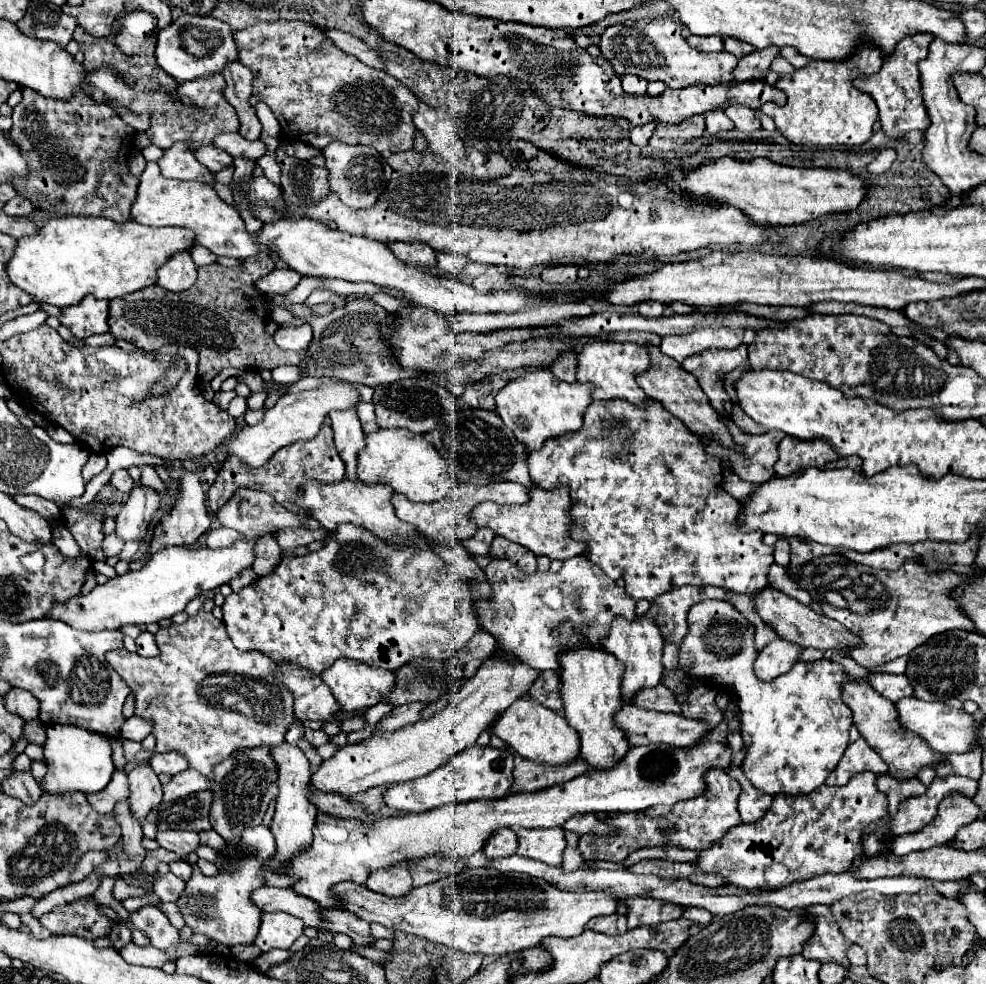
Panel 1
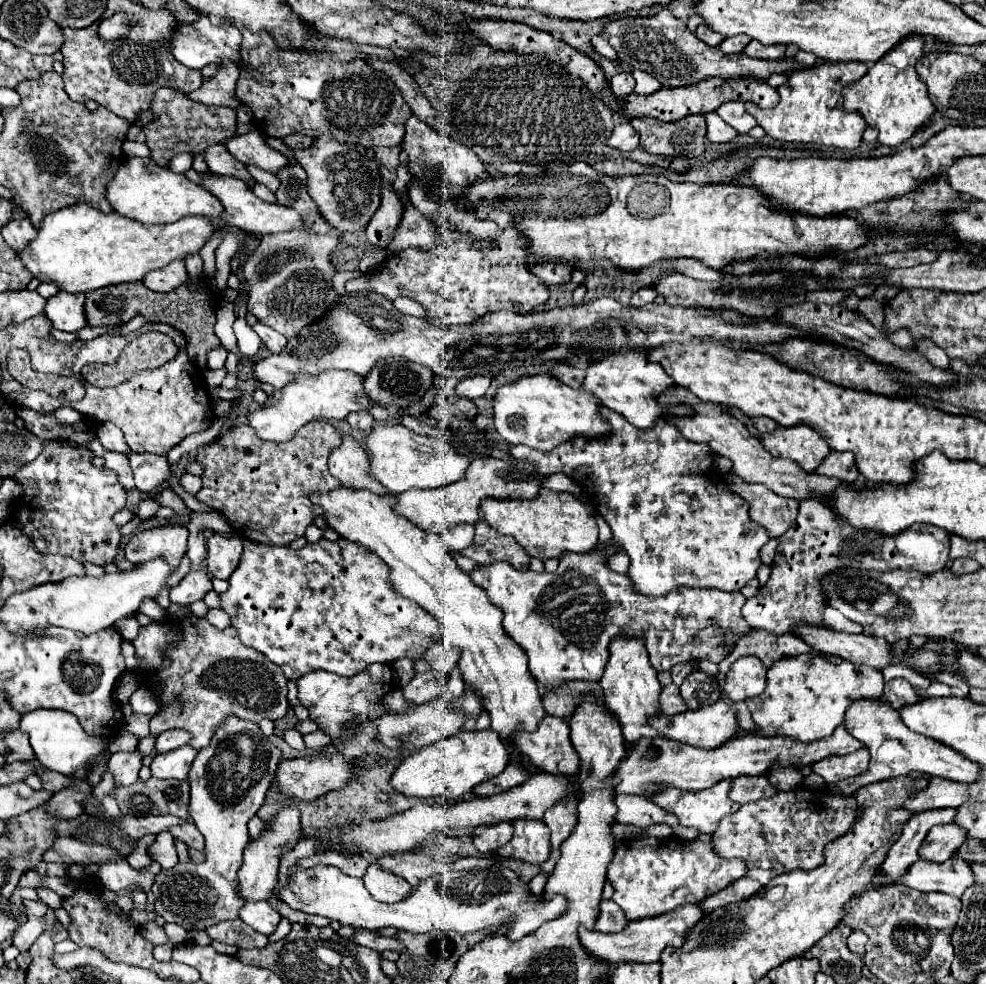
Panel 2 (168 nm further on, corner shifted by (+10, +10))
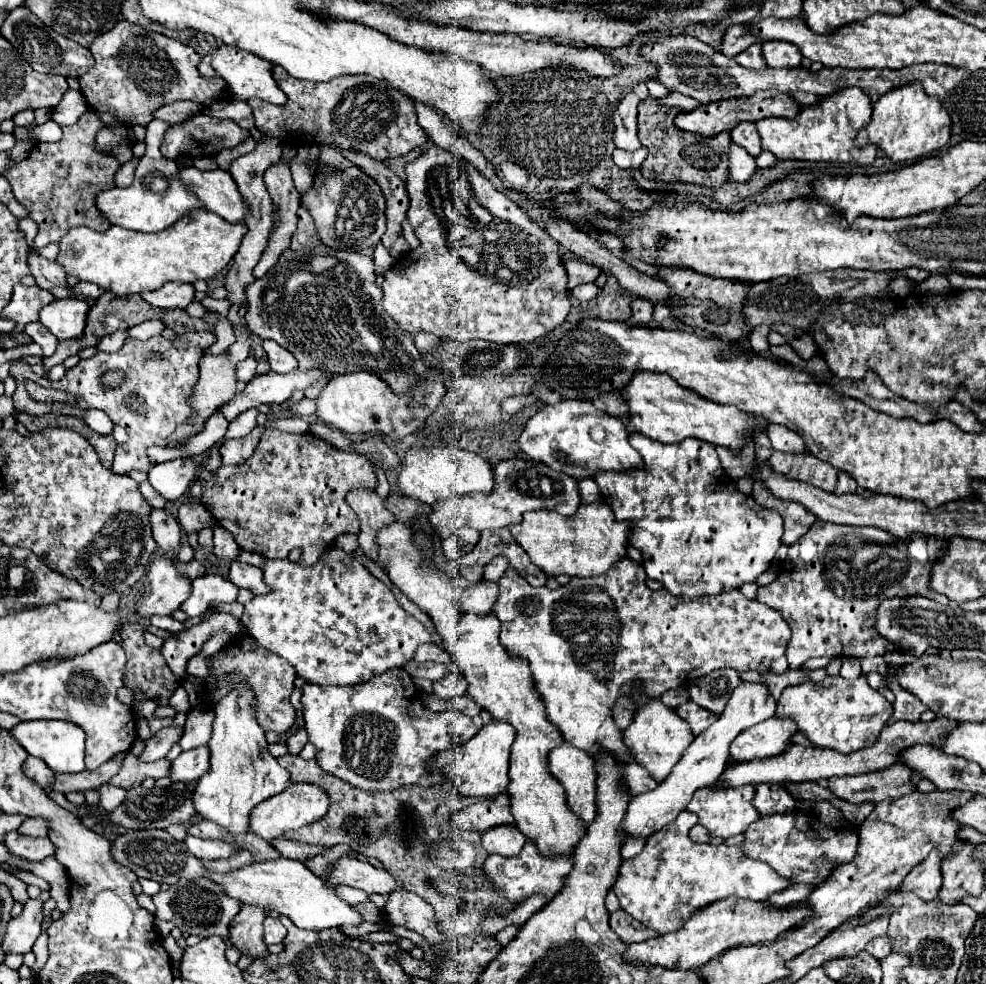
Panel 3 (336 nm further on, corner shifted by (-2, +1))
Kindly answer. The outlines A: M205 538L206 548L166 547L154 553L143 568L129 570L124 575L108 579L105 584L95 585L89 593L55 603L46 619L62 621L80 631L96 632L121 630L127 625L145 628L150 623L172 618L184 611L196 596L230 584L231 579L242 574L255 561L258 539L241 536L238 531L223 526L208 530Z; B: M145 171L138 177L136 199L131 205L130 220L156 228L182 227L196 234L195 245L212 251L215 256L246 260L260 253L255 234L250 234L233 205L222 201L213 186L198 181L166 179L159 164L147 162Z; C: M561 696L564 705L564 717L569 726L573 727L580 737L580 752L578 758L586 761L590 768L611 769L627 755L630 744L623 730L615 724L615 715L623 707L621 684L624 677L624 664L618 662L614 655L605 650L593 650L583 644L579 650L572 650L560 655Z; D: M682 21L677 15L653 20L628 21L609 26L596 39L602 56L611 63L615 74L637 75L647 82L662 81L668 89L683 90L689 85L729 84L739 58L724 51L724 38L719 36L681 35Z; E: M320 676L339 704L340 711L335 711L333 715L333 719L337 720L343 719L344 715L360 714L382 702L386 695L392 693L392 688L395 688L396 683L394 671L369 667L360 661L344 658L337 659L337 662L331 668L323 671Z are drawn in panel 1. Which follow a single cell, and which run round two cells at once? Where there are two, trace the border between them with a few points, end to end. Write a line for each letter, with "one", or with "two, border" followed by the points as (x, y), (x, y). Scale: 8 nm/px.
A: two, border (241, 536), (228, 547), (207, 547)
B: one
C: one
D: two, border (686, 39), (691, 46), (705, 52), (723, 50)
E: one

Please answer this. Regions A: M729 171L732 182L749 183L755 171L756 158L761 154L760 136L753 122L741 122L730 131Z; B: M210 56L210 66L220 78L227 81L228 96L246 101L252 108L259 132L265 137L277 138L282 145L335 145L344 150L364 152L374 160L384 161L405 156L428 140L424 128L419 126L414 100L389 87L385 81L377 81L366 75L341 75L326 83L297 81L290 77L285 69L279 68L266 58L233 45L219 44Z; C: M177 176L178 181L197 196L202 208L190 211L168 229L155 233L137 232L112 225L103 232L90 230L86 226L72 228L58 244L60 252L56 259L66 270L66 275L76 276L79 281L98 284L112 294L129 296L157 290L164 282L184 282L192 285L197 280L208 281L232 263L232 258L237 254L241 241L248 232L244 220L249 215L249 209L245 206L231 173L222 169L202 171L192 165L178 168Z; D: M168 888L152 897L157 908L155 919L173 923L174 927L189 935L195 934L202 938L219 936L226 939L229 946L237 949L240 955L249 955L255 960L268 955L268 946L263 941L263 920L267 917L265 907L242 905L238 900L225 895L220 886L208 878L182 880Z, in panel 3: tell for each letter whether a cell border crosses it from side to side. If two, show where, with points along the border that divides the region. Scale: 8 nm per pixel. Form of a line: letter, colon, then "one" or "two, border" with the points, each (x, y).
A: two, border (732, 143), (743, 148), (755, 158)
B: two, border (274, 65), (274, 79), (286, 100), (281, 104), (260, 98), (245, 100)
C: two, border (202, 207), (230, 222), (243, 221)
D: two, border (241, 904), (230, 921), (227, 939)

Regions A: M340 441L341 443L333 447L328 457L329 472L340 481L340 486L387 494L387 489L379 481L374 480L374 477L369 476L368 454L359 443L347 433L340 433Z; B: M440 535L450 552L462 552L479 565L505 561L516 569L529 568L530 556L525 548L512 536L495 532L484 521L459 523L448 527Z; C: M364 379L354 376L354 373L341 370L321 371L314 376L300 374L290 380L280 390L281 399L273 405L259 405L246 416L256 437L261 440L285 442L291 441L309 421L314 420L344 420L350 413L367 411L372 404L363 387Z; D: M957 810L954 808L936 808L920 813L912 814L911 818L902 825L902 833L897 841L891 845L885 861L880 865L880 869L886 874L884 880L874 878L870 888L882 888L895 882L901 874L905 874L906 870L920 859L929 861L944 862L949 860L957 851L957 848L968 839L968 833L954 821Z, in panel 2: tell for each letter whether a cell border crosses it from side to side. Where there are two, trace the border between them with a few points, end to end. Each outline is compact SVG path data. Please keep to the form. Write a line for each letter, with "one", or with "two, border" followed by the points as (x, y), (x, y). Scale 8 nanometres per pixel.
A: one
B: two, border (474, 524), (472, 541), (462, 551)
C: one
D: two, border (953, 821), (935, 824), (928, 831), (918, 849), (920, 857)

